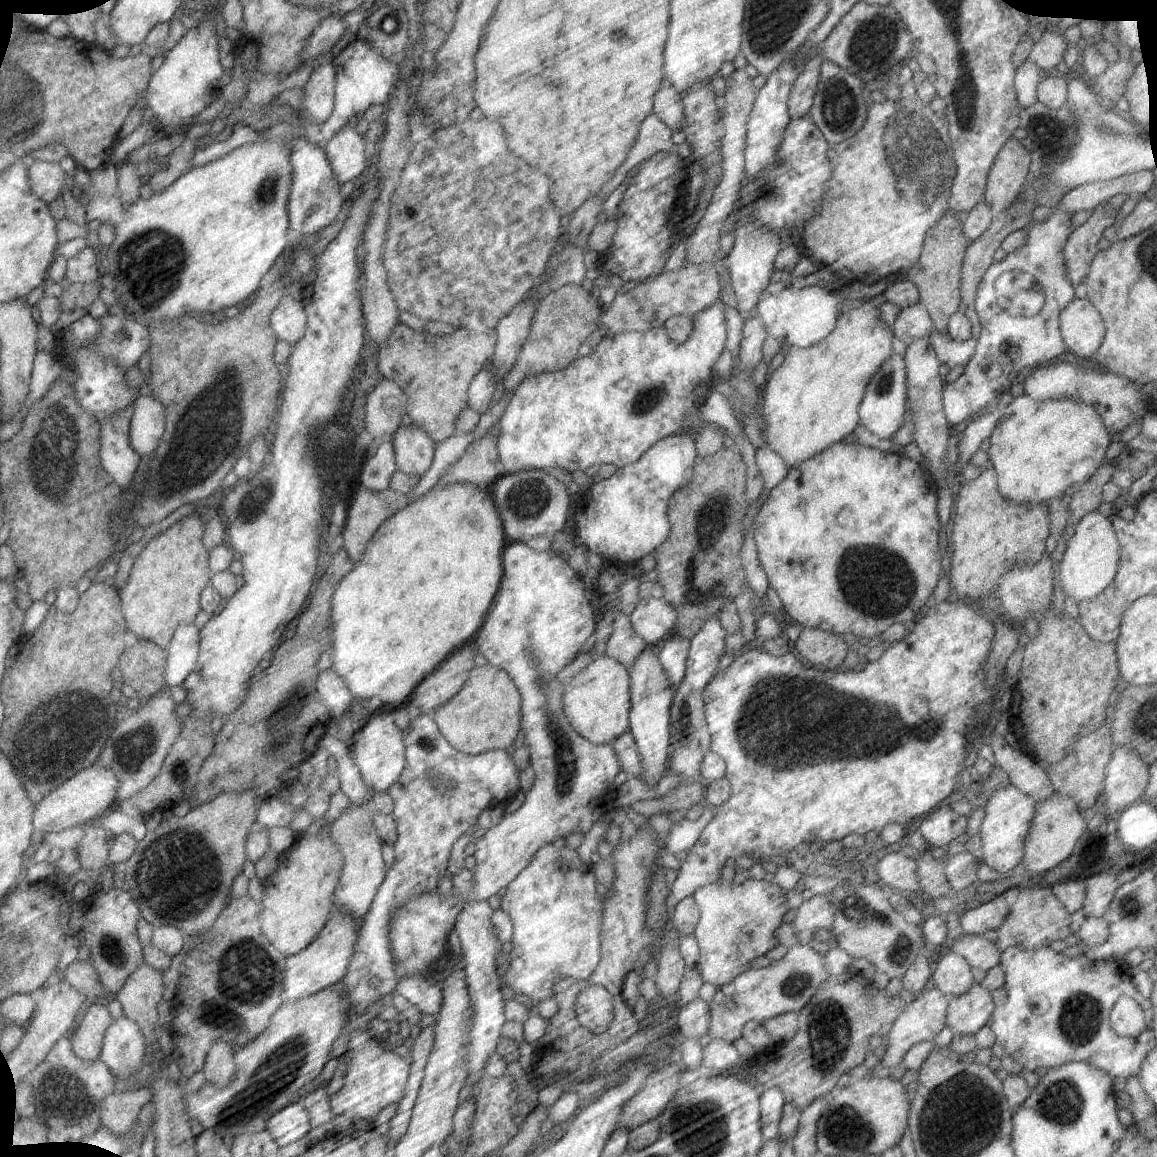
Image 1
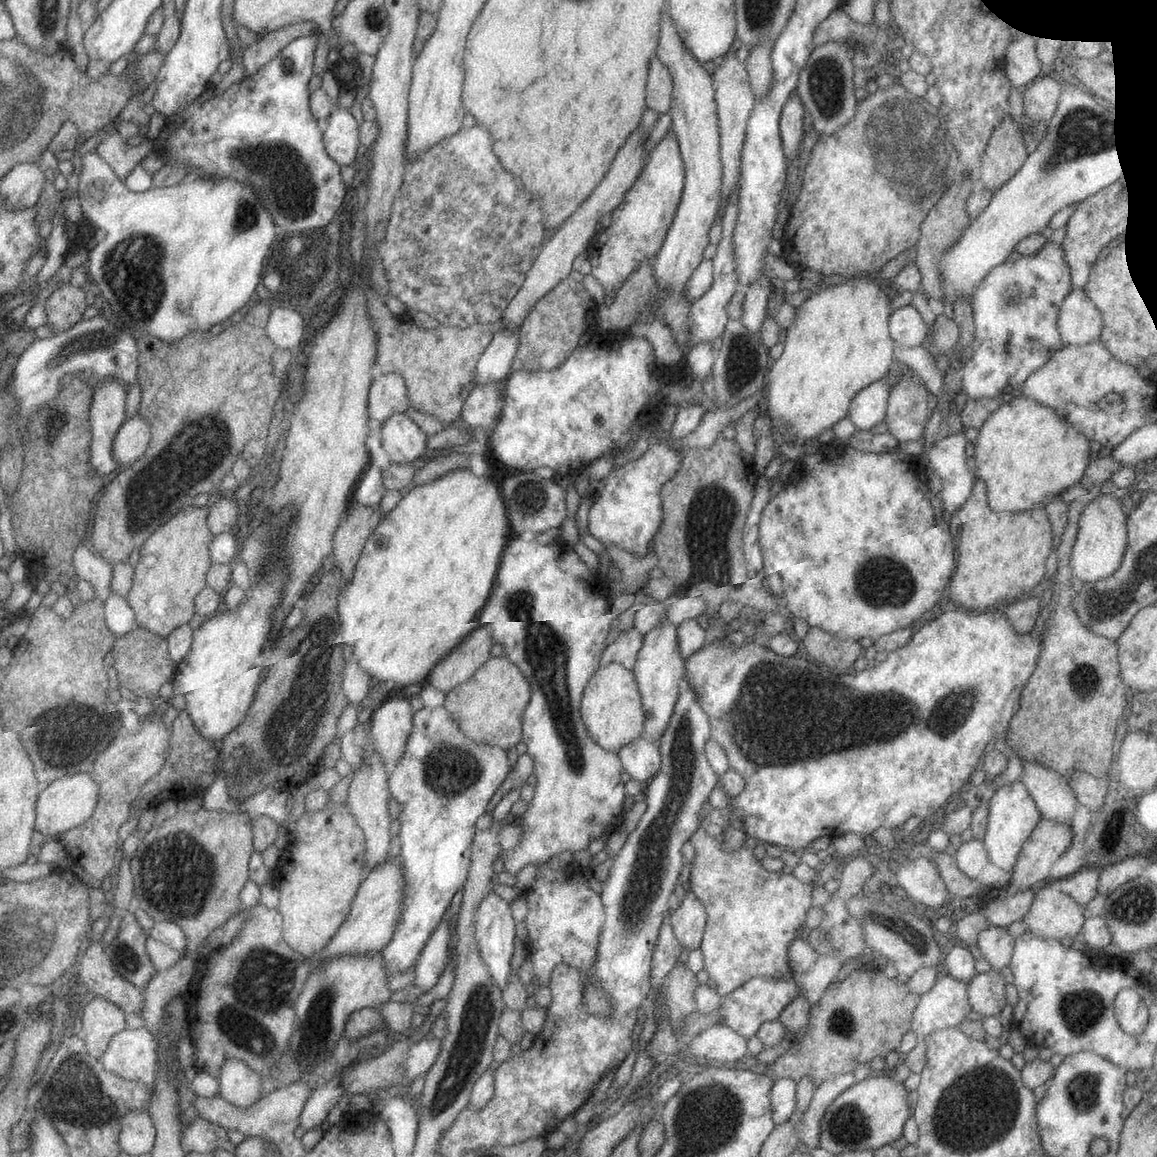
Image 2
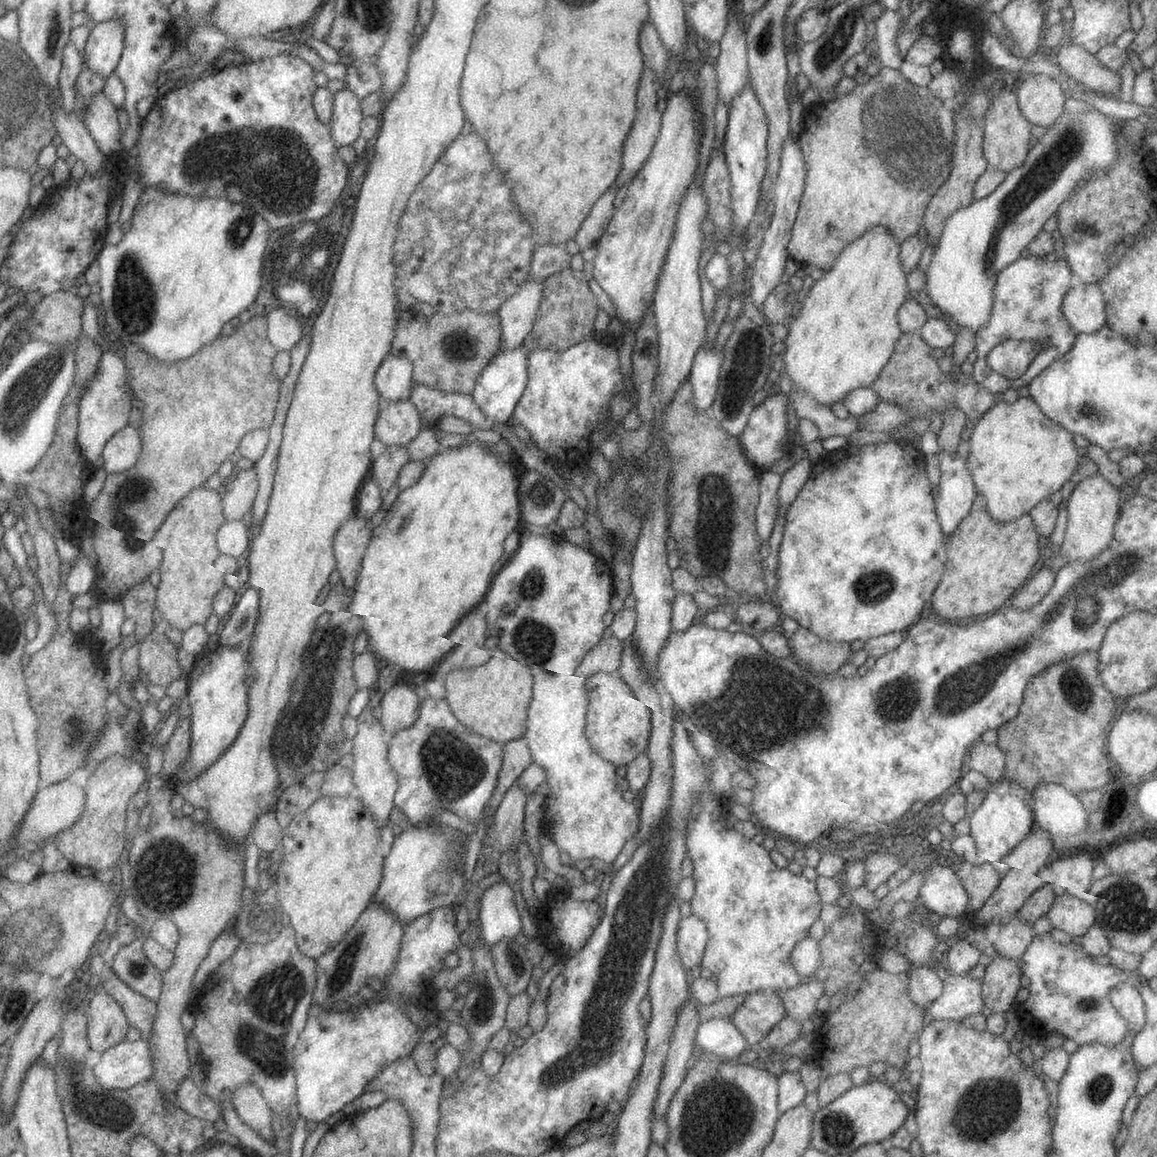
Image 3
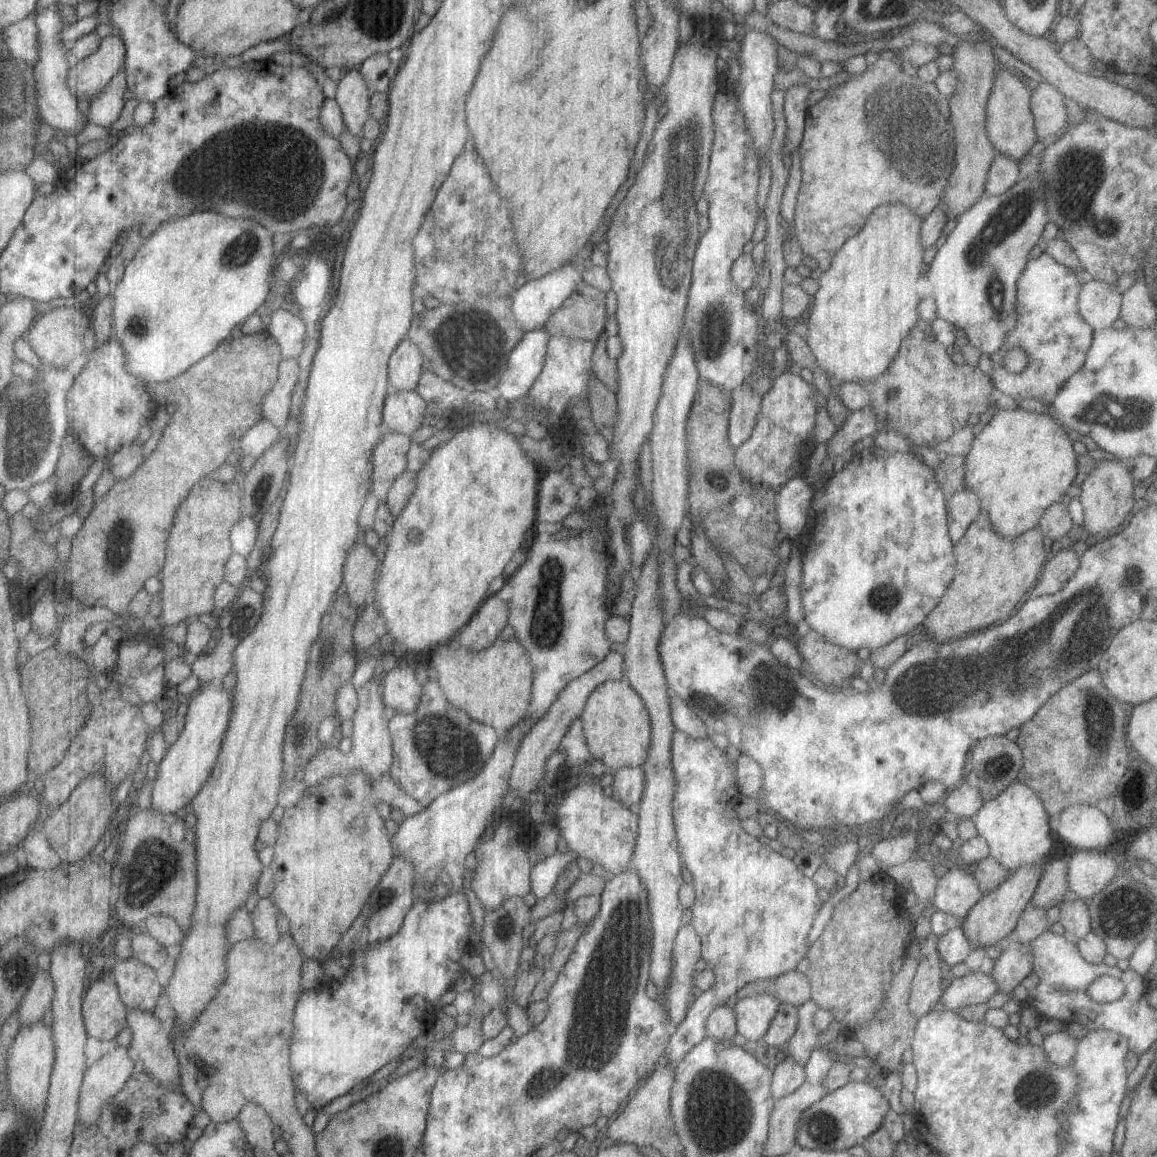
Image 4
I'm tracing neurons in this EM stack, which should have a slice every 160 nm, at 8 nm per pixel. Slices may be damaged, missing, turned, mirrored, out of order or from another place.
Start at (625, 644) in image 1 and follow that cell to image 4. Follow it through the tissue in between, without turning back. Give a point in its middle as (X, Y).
(529, 769)

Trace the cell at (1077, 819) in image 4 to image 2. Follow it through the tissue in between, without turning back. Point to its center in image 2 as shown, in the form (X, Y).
(1056, 797)

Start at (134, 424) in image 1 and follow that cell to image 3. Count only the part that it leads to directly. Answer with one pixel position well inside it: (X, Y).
(125, 449)

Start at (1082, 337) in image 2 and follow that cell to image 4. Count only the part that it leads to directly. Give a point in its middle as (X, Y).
(1100, 303)

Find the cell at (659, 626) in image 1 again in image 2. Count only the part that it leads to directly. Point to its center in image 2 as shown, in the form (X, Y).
(677, 611)

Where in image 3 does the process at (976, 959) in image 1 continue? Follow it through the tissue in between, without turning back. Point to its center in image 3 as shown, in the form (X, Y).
(1015, 936)

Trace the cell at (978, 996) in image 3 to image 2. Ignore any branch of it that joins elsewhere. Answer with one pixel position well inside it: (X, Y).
(947, 1005)

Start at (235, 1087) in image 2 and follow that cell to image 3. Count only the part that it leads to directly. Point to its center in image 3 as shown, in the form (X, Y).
(250, 1105)

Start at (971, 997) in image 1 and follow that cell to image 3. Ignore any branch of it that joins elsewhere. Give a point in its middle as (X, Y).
(1003, 976)

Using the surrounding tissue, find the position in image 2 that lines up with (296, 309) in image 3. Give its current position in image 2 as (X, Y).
(295, 312)

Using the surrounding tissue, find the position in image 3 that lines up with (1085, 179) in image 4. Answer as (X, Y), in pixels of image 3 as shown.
(1079, 177)

